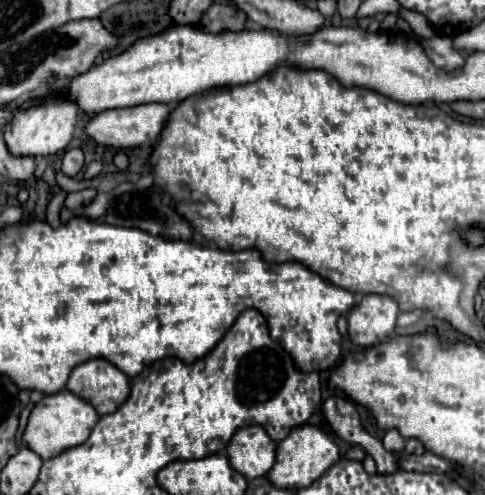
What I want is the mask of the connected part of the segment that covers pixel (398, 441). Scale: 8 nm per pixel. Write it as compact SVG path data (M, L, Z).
M400 434L398 436L384 436L382 444L390 452L402 452L404 450L404 438Z

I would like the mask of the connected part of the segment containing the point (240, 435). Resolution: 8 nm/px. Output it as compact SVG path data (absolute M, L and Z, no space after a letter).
M244 426L234 432L226 446L230 466L246 478L266 476L276 460L276 444L266 436L264 428Z

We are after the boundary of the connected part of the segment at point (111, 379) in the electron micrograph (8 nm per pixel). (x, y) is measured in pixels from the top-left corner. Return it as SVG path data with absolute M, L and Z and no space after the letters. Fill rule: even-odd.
M104 358L78 364L72 370L66 388L90 402L98 414L114 412L126 400L126 396L130 396L128 376Z

